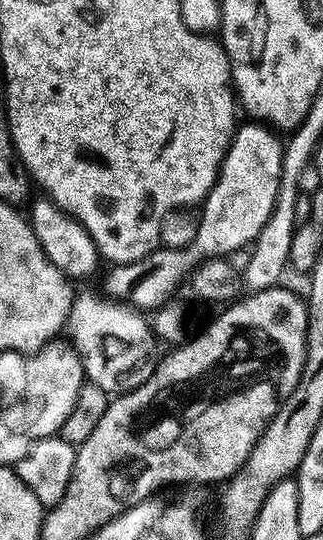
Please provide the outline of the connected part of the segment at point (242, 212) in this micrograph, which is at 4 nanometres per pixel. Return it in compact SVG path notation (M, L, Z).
M242 125L234 133L233 143L229 145L229 150L221 161L217 183L200 207L201 219L197 222L197 231L189 246L182 250L158 248L137 262L110 265L105 282L110 290L108 293L114 299L128 299L142 312L156 311L170 301L169 296L176 290L177 284L180 281L182 283L202 262L211 258L233 256L229 254L246 245L245 250L255 242L276 206L285 147L282 139L277 139L278 135L268 125L249 125L253 126Z

